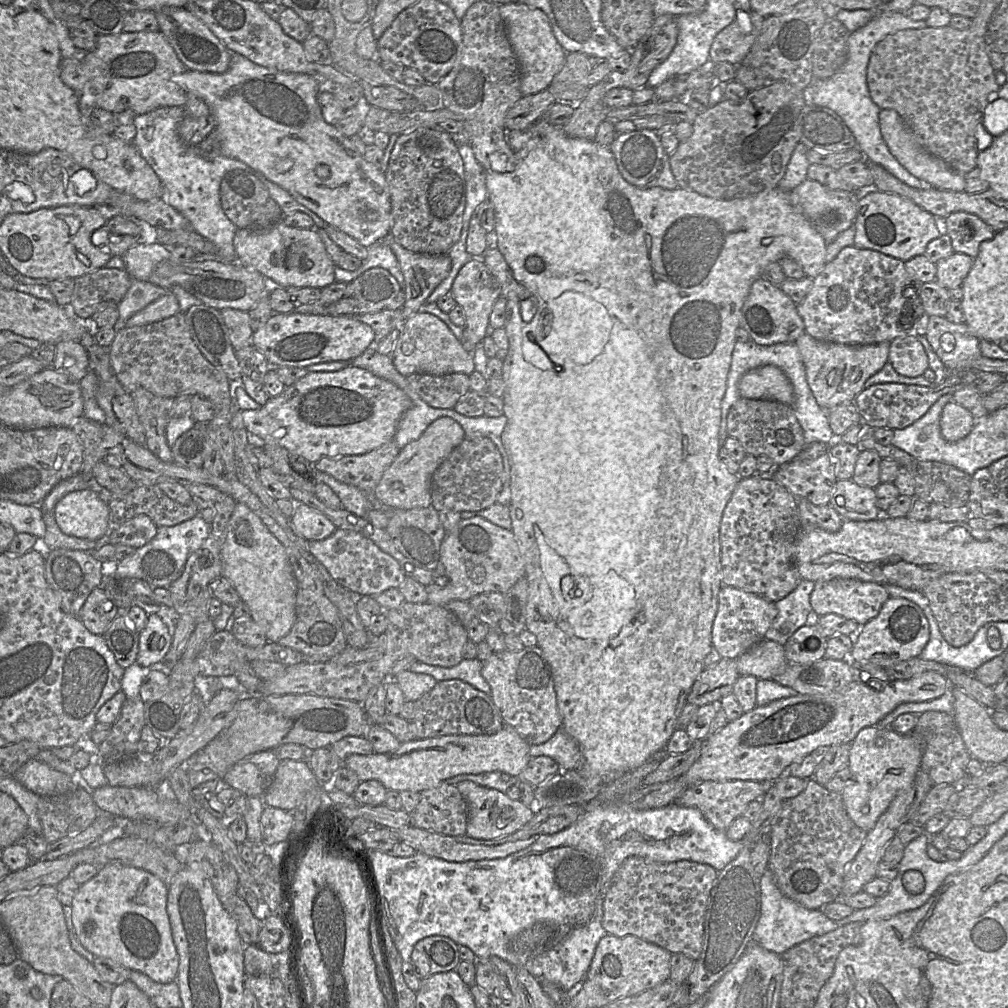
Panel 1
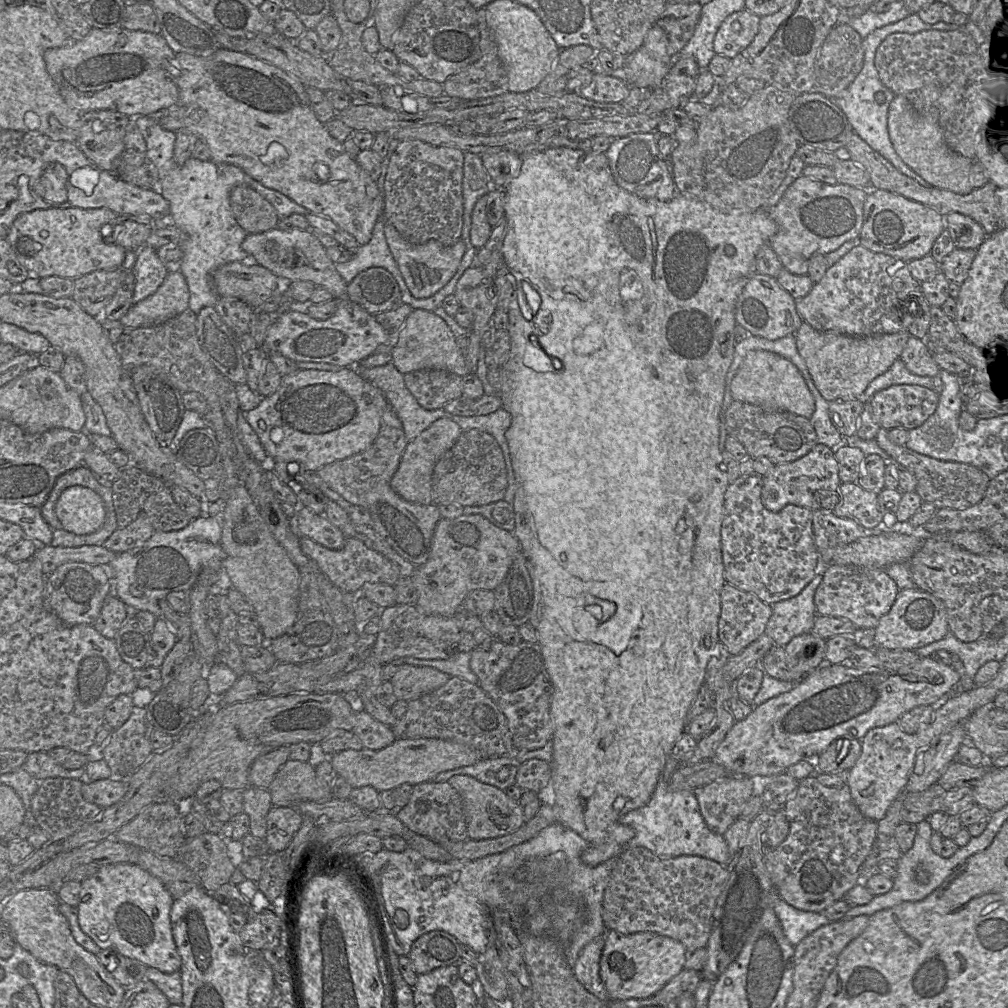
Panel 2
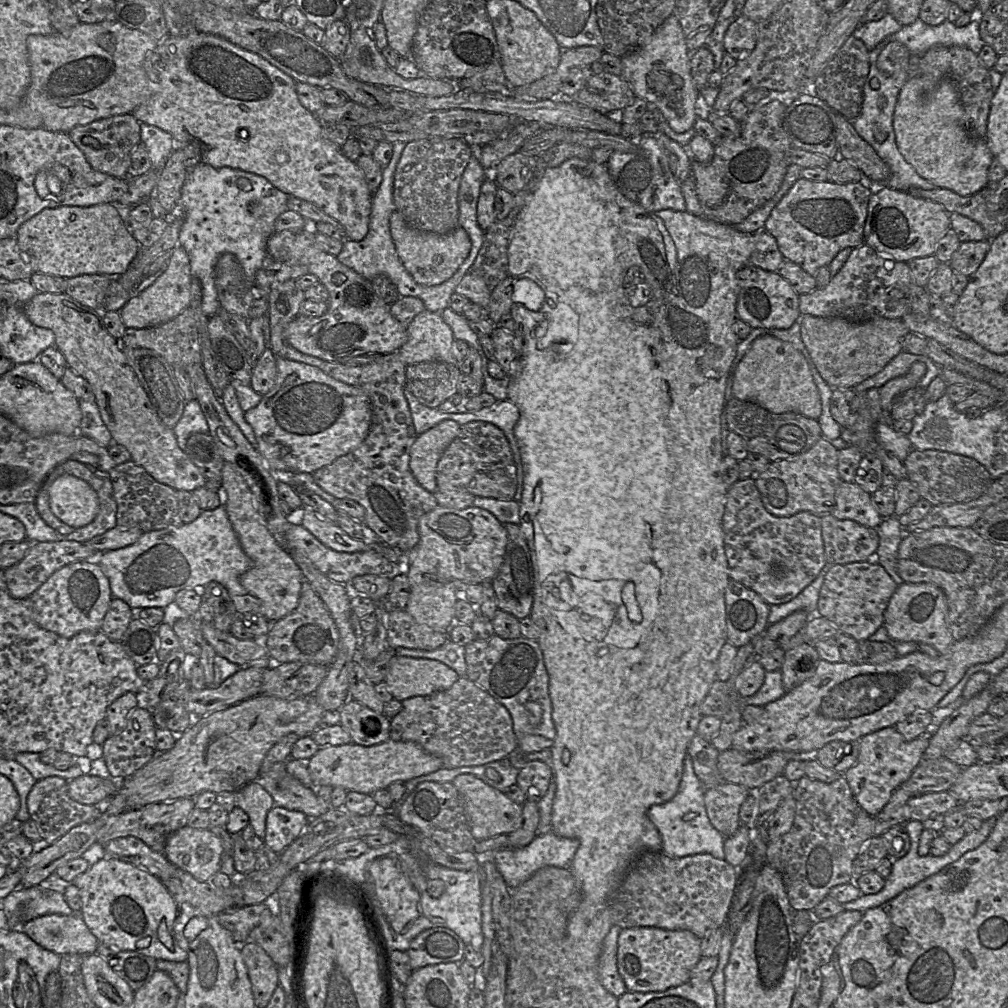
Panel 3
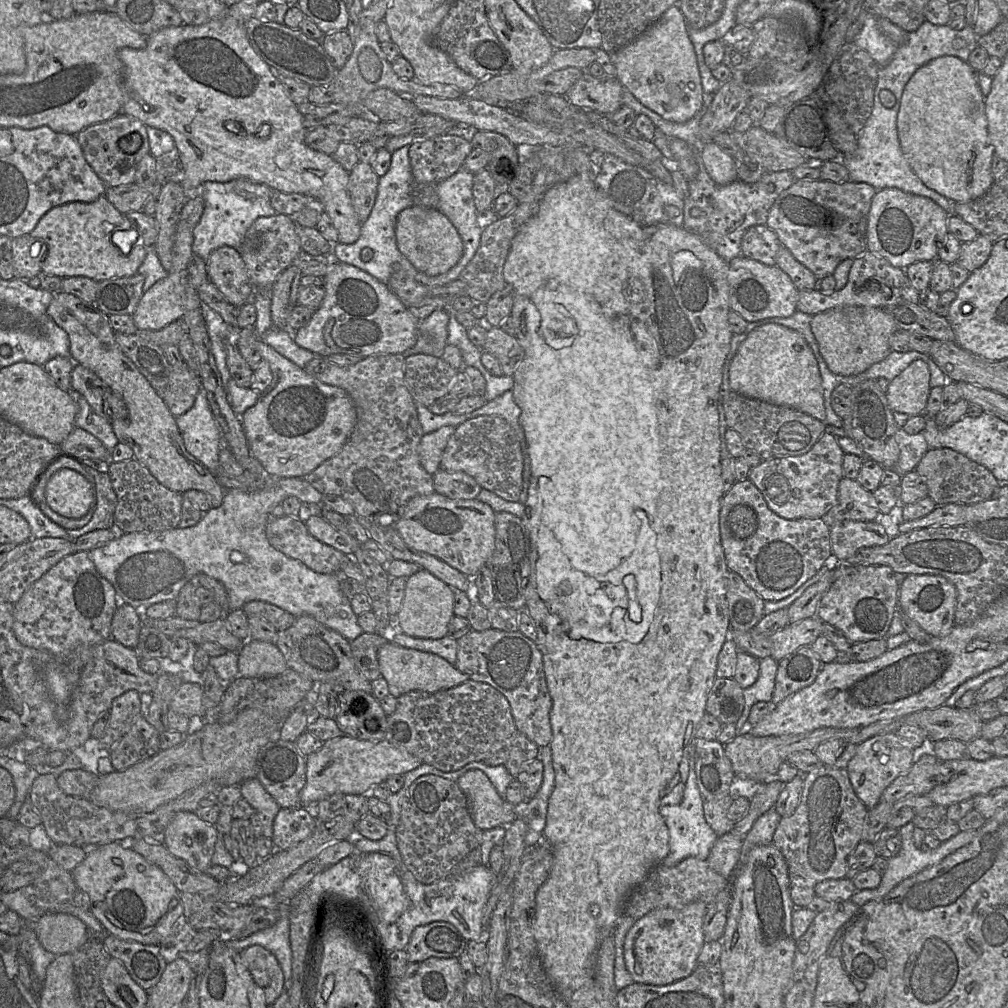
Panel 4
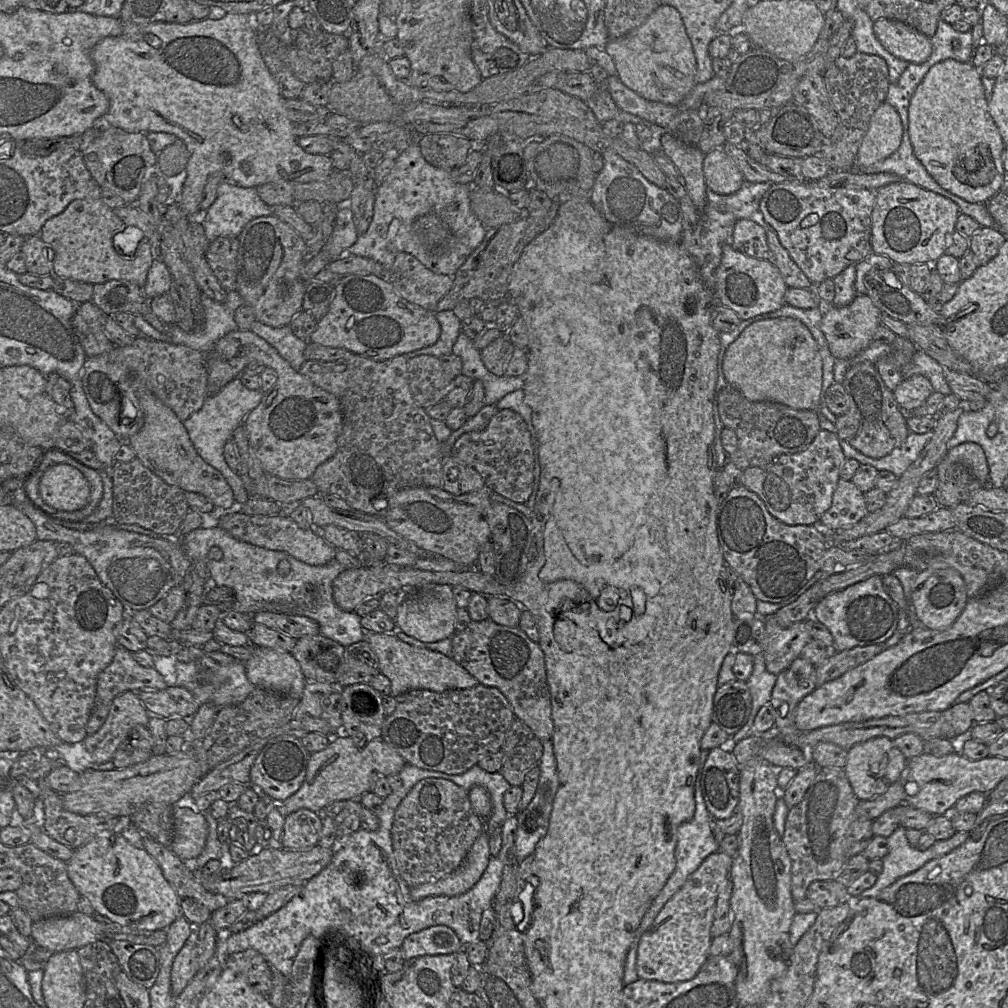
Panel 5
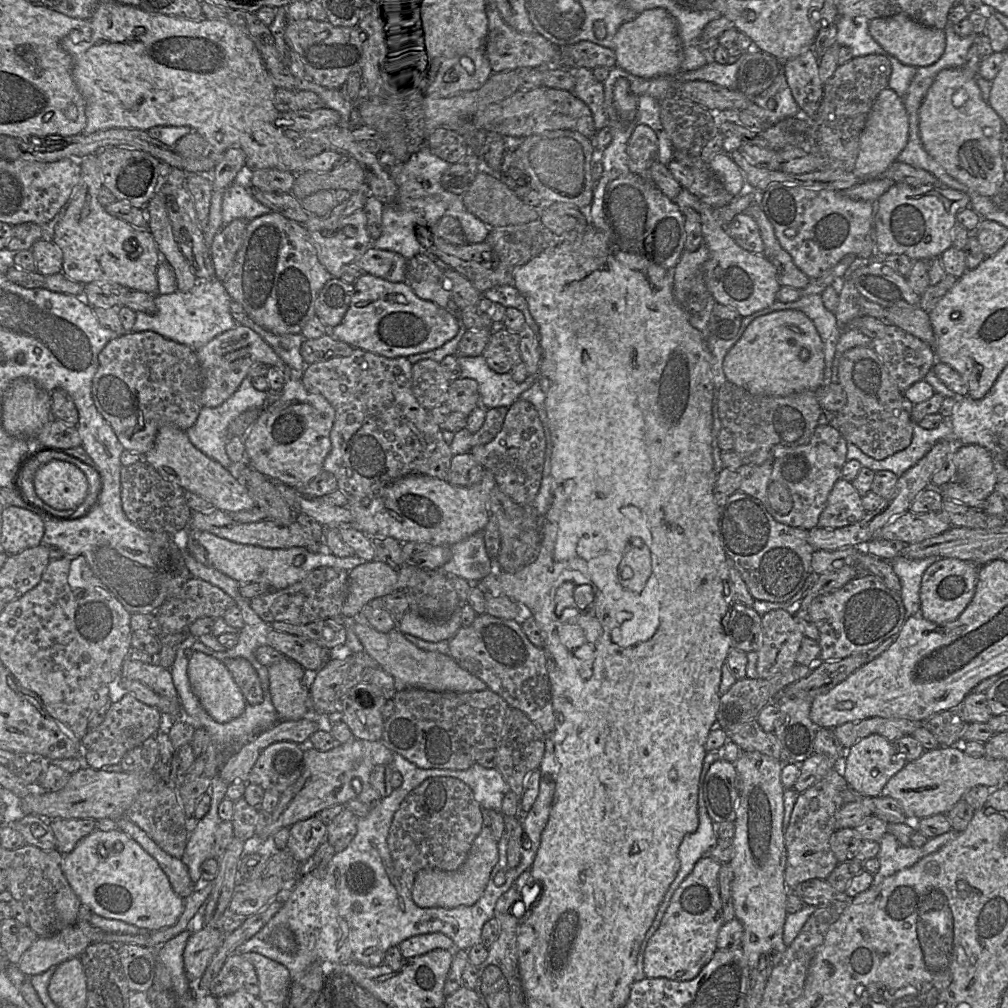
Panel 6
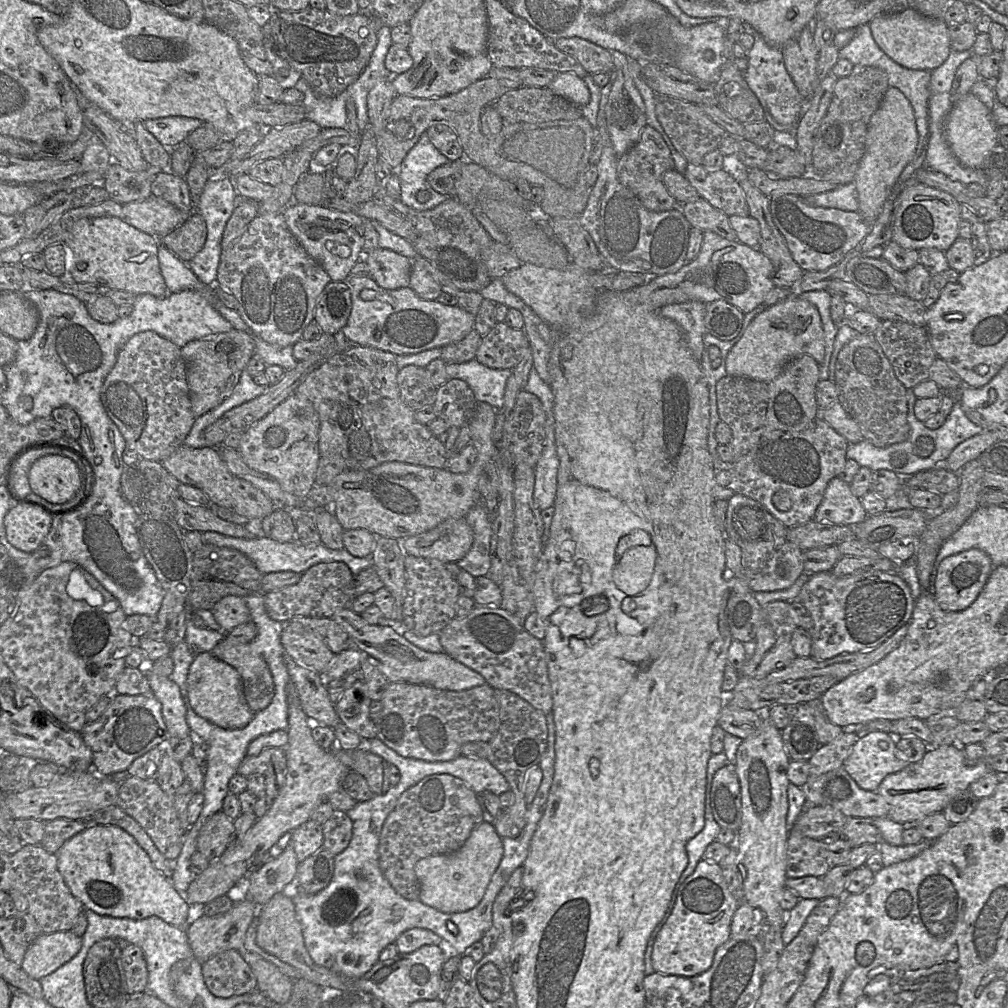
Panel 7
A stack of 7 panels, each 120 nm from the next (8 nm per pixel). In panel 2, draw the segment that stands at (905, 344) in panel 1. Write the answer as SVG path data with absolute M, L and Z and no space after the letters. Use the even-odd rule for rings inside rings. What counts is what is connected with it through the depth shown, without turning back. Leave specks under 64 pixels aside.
M910 335L899 358L911 373L919 376L934 377L941 370L939 365L934 361L926 340L915 336Z

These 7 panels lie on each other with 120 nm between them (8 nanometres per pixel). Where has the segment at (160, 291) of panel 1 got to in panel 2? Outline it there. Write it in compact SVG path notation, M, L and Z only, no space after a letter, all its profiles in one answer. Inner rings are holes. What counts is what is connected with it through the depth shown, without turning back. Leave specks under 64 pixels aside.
M148 245L142 246L137 253L136 262L131 270L135 276L132 304L154 294L164 281L169 267L162 261L160 252Z

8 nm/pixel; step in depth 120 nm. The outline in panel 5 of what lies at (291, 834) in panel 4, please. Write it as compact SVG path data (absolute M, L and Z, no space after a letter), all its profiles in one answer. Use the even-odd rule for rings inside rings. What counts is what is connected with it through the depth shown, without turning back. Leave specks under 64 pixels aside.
M297 810L285 817L280 845L285 849L304 851L318 844L322 830L320 813Z

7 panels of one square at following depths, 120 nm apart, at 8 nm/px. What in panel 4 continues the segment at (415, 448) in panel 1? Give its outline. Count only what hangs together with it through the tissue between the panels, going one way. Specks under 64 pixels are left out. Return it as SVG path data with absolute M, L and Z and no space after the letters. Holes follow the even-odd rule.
M443 426L440 429L424 434L419 445L419 457L427 473L434 474L441 469L440 462L450 437L455 433L456 427Z

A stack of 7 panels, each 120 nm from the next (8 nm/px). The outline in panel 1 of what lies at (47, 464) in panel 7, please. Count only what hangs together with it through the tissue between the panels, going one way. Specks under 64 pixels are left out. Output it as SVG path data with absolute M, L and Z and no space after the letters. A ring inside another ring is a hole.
M89 490L66 494L54 509L63 533L88 540L97 540L106 533L110 513L104 496Z

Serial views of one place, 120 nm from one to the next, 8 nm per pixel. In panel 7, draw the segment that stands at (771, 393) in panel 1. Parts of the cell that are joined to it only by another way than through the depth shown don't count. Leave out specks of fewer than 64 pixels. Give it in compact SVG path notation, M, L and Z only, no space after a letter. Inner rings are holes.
M791 293L786 299L766 308L750 322L741 339L725 359L727 375L757 381L771 381L794 358L808 354L820 365L824 360L825 342L821 316L810 302Z

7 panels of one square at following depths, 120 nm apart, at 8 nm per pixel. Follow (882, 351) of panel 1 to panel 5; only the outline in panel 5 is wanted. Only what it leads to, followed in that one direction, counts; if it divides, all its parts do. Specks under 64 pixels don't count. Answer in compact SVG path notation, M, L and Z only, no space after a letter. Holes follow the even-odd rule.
M857 295L851 304L845 307L826 306L821 320L829 350L835 359L849 359L866 349L881 323L882 312L865 295Z

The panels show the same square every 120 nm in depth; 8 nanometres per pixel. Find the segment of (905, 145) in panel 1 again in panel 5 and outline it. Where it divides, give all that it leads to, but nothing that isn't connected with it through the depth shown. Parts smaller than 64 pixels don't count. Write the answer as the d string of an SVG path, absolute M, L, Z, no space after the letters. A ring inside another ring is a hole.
M971 61L937 62L918 85L908 112L915 156L942 188L970 203L986 203L1007 176L1002 161L1005 144L989 112L981 77Z

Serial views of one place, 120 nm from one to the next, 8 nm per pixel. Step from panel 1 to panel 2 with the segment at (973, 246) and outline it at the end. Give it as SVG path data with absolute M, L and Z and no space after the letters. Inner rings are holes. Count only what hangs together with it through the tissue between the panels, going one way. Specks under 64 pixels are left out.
M960 213L945 216L945 229L950 233L955 248L959 249L977 250L987 238L979 223Z

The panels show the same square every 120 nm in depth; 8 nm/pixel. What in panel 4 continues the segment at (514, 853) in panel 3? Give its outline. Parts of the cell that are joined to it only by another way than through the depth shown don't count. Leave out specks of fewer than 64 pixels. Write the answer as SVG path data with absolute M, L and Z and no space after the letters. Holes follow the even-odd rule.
M539 747L537 759L541 760L544 766L541 787L528 803L521 802L520 805L516 806L517 817L522 818L528 826L528 832L525 836L527 851L539 845L543 840L549 799L555 788L555 771L551 747Z

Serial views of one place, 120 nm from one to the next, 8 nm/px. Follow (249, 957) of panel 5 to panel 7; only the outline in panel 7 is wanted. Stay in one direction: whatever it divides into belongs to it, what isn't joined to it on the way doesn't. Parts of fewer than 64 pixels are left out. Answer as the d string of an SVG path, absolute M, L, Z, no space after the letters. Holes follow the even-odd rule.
M237 950L216 954L202 964L202 973L209 991L219 998L231 998L257 989L257 979Z

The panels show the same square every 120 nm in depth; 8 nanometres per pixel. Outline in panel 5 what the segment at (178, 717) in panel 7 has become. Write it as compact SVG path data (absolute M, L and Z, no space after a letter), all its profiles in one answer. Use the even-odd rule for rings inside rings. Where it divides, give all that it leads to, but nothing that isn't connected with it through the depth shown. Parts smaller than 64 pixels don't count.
M117 646L112 662L98 676L94 709L110 705L116 696L125 691L139 693L166 687L163 676L154 667L140 665L132 652Z

